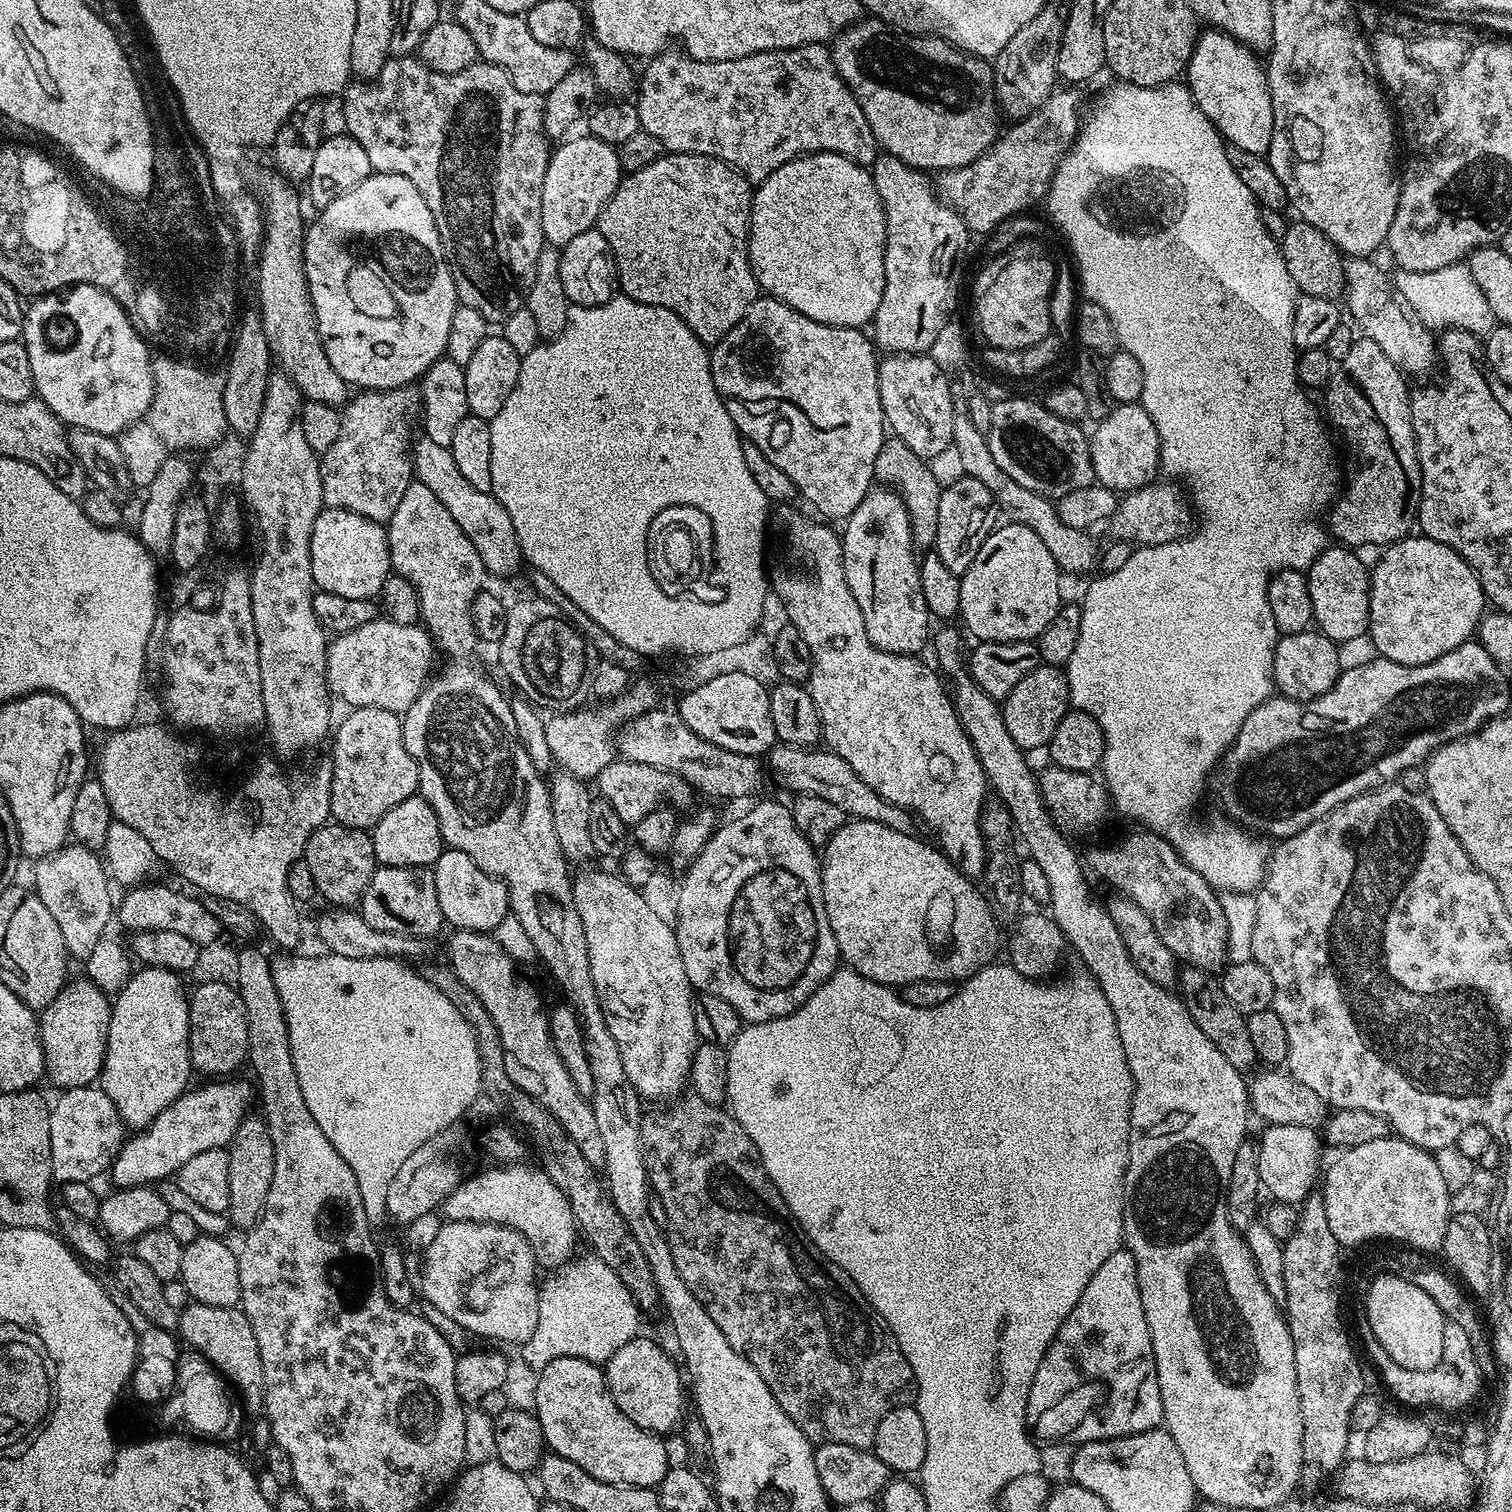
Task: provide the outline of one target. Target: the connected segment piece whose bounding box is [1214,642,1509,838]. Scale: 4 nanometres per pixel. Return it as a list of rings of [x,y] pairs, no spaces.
[[[1479,642],[1459,644],[1454,650],[1442,654],[1442,658],[1434,658],[1434,662],[1426,662],[1425,664],[1399,664],[1393,660],[1375,659],[1368,660],[1365,664],[1356,664],[1353,668],[1345,667],[1341,671],[1340,677],[1334,682],[1334,686],[1318,698],[1289,700],[1287,696],[1276,694],[1264,700],[1252,711],[1250,718],[1246,718],[1246,722],[1242,724],[1242,730],[1238,730],[1231,748],[1221,756],[1219,765],[1214,772],[1216,796],[1220,799],[1221,806],[1224,807],[1225,813],[1223,815],[1229,821],[1235,822],[1245,829],[1255,830],[1257,833],[1265,832],[1265,834],[1260,833],[1265,837],[1293,836],[1298,834],[1298,830],[1310,826],[1310,822],[1322,818],[1327,812],[1337,808],[1342,802],[1355,796],[1361,796],[1364,792],[1373,792],[1375,788],[1382,788],[1396,782],[1404,770],[1411,767],[1421,767],[1428,757],[1437,752],[1443,744],[1449,744],[1462,739],[1464,736],[1470,736],[1489,720],[1495,720],[1497,716],[1505,715],[1509,711],[1508,684],[1504,681],[1503,674],[1500,673],[1502,671],[1501,665]]]

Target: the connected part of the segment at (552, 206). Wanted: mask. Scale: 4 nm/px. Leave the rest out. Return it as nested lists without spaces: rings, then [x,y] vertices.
[[[583,134],[577,140],[565,139],[560,149],[553,151],[546,166],[546,182],[542,182],[542,234],[545,241],[552,246],[569,244],[586,230],[596,226],[596,219],[602,214],[606,202],[618,190],[622,173],[620,170],[620,154],[613,145],[602,142],[591,134]]]

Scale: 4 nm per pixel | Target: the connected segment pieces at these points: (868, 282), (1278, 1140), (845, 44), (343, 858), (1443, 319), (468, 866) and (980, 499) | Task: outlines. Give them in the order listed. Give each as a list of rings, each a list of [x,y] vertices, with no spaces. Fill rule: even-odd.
[[[814,152],[778,166],[774,174],[770,174],[752,193],[752,220],[748,224],[748,256],[752,259],[752,272],[756,275],[756,283],[767,295],[782,301],[786,306],[806,314],[806,318],[814,318],[814,322],[829,324],[835,328],[863,329],[864,323],[871,321],[878,310],[878,302],[882,302],[882,290],[886,270],[884,269],[884,243],[886,242],[886,222],[884,207],[880,201],[878,190],[872,181],[871,171],[865,165],[856,164],[844,156],[833,152]]]
[[[1269,1124],[1258,1139],[1258,1174],[1263,1191],[1272,1195],[1273,1201],[1299,1205],[1317,1187],[1322,1176],[1320,1148],[1322,1140],[1317,1129],[1306,1126],[1278,1126]]]
[[[861,18],[856,23],[851,24],[849,28],[839,32],[831,41],[830,51],[832,53],[832,61],[842,78],[842,82],[846,82],[846,86],[854,94],[854,98],[858,98],[858,106],[862,106],[862,114],[866,114],[866,122],[870,122],[870,130],[874,130],[874,138],[877,145],[887,155],[906,162],[911,168],[947,170],[973,164],[983,152],[987,152],[996,143],[998,139],[998,131],[996,132],[998,105],[996,103],[996,91],[992,89],[992,65],[987,59],[979,56],[969,56],[967,52],[960,51],[959,48],[955,48],[953,44],[948,43],[947,40],[940,39],[939,36],[909,34],[885,24],[883,20],[875,18]]]
[[[329,822],[317,830],[310,839],[306,849],[306,859],[310,866],[310,874],[314,877],[314,886],[321,897],[325,896],[332,906],[356,906],[360,896],[366,890],[370,878],[376,873],[377,863],[372,845],[371,835],[363,828],[347,828],[345,824]]]
[[[1463,263],[1451,264],[1429,272],[1397,271],[1394,279],[1397,290],[1408,299],[1410,306],[1427,328],[1433,330],[1461,328],[1467,332],[1484,334],[1493,327],[1494,317],[1490,306],[1478,282]]]
[[[445,847],[430,870],[434,874],[434,890],[438,890],[438,906],[442,906],[445,921],[456,930],[495,933],[498,922],[510,915],[506,886],[486,870],[478,870],[473,860],[462,850]]]
[[[961,475],[959,479],[953,484],[945,483],[940,493],[938,534],[934,550],[948,569],[963,574],[970,566],[970,562],[974,562],[974,554],[978,554],[982,542],[993,527],[994,501],[990,490],[986,490],[982,482],[965,475]]]

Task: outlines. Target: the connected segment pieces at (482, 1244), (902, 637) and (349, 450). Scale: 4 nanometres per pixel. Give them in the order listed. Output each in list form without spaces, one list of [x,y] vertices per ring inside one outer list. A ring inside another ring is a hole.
[[[469,1220],[444,1222],[440,1232],[438,1232],[438,1238],[434,1239],[429,1248],[422,1252],[422,1258],[424,1258],[424,1273],[421,1274],[420,1280],[418,1276],[418,1288],[422,1293],[423,1299],[429,1300],[435,1306],[438,1306],[438,1309],[442,1310],[447,1317],[454,1318],[473,1337],[485,1336],[488,1340],[501,1340],[504,1344],[523,1346],[532,1337],[534,1330],[538,1330],[538,1298],[540,1297],[540,1289],[538,1287],[538,1279],[536,1280],[536,1271],[538,1271],[536,1255],[526,1242],[526,1238],[516,1228],[507,1228],[501,1224],[479,1224]]]
[[[876,491],[862,498],[843,525],[844,532],[842,528],[846,582],[852,587],[858,610],[862,610],[866,634],[878,650],[899,656],[920,654],[930,640],[930,617],[926,598],[922,598],[910,517],[897,492]]]
[[[416,386],[364,390],[353,395],[342,409],[338,439],[328,452],[323,453],[320,460],[325,505],[350,510],[354,514],[362,514],[362,518],[387,525],[394,510],[398,510],[398,502],[402,502],[402,494],[406,494],[406,490],[414,482],[414,456],[410,451],[414,444],[412,423],[415,420],[417,423],[421,412],[422,392]]]

